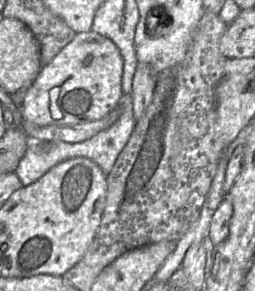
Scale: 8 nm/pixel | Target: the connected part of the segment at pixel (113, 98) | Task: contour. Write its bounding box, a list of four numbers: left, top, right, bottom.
[22,31,124,125]

